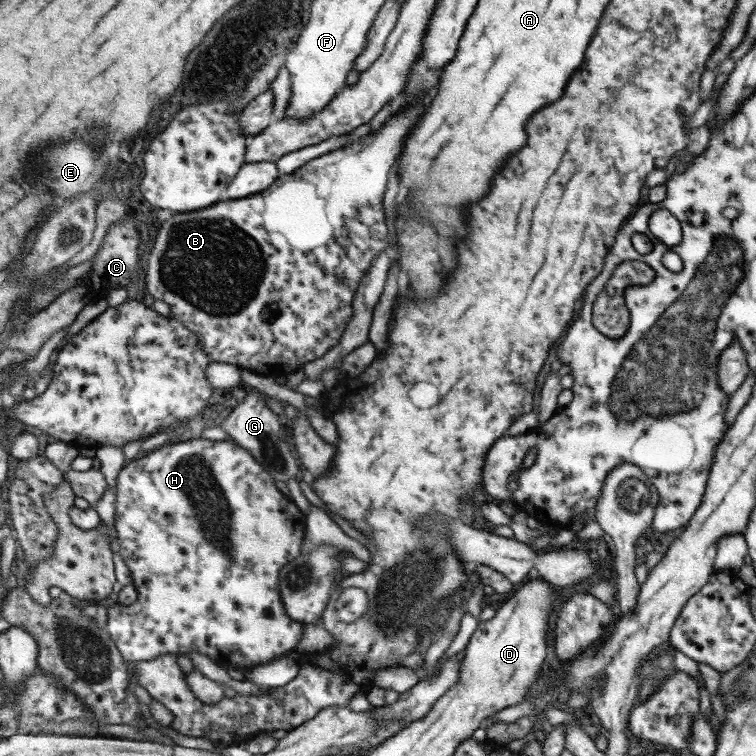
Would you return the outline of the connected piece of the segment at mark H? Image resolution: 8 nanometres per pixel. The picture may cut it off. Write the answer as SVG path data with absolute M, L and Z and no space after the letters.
M199 438L184 442L176 441L174 444L167 444L156 451L141 455L124 467L115 493L118 498L117 528L122 546L120 553L133 574L139 598L131 605L114 604L107 611L109 617L107 630L116 640L127 661L155 661L164 654L196 650L227 669L246 670L254 666L270 664L276 661L276 658L287 656L288 652L296 650L302 644L307 623L288 616L283 599L282 577L284 570L296 561L304 550L308 516L298 508L296 502L280 492L276 482L275 475L252 454L252 451L240 446L234 440L214 441Z

